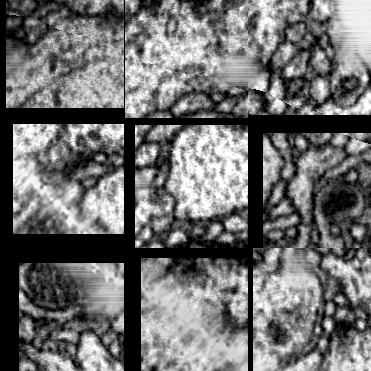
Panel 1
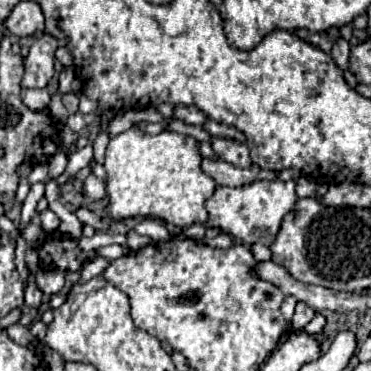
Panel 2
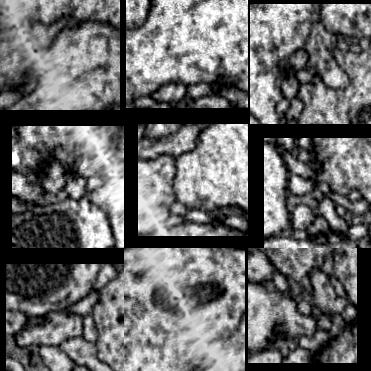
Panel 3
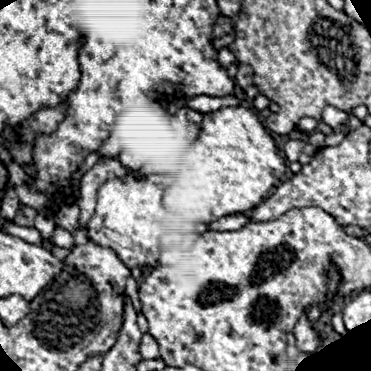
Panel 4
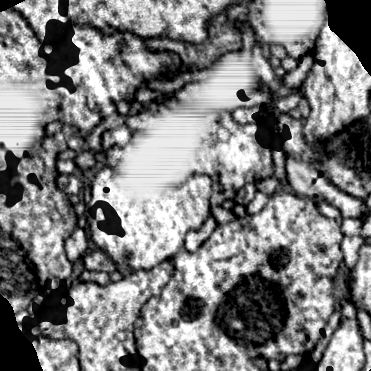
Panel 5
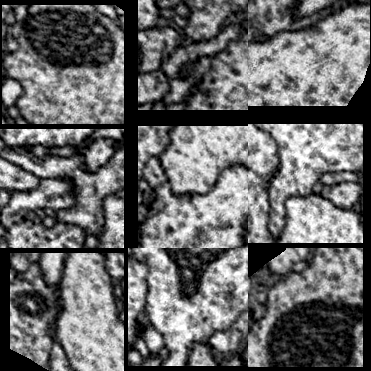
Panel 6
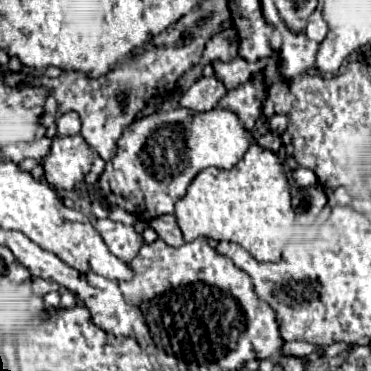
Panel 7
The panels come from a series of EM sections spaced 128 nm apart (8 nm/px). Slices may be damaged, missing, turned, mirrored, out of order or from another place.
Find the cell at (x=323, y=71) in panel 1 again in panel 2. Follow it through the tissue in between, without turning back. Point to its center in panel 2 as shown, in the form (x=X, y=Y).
(x=38, y=63)

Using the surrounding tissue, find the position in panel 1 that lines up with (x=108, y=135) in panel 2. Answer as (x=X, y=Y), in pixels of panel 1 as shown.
(x=280, y=141)

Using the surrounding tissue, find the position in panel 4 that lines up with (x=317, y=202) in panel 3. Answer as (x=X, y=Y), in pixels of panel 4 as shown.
(x=293, y=133)

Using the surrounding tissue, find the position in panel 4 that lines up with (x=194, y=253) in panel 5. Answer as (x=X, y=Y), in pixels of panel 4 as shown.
(x=239, y=228)

